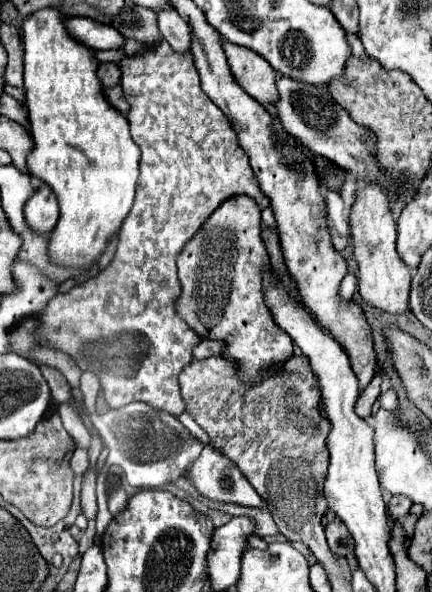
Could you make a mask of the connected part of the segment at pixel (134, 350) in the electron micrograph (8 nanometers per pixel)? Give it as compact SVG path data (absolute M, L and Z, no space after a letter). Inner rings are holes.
M127 39L125 57L119 65L121 87L131 105L127 113L131 137L141 149L135 201L119 229L119 245L113 261L85 283L73 287L69 293L53 297L49 307L39 315L37 335L41 345L65 351L81 369L93 371L101 381L107 403L121 403L121 407L125 407L131 401L141 401L171 415L181 415L185 411L185 403L179 393L177 377L181 369L191 363L191 349L201 343L201 337L197 337L197 333L193 333L193 329L189 329L185 321L173 313L173 297L181 293L181 285L177 281L177 257L191 241L193 233L201 229L201 223L209 219L213 209L229 197L253 197L262 209L270 206L270 200L261 193L257 175L237 141L233 125L229 125L225 113L203 93L193 57L173 51L165 41L141 45ZM139 49L147 51L137 55Z

